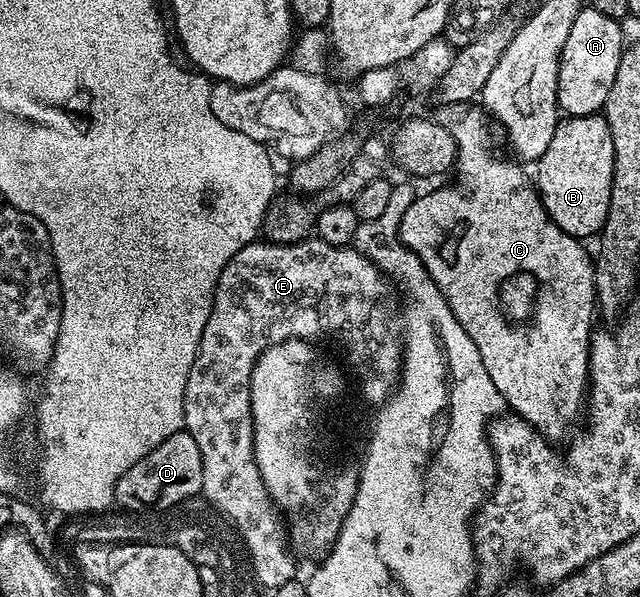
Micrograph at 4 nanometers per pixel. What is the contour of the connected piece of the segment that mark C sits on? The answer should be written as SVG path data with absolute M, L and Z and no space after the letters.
M455 107L447 115L449 127L452 129L455 140L455 163L454 172L459 172L459 177L463 180L463 189L435 189L432 193L416 196L415 201L405 213L405 219L401 219L399 224L399 237L407 244L407 248L412 249L416 256L421 259L425 271L437 283L449 311L461 323L465 329L465 335L477 343L477 351L481 351L481 363L485 363L485 371L489 371L489 379L493 379L493 387L502 395L506 408L522 421L528 421L532 427L543 434L548 439L559 437L575 421L575 416L580 416L585 405L585 394L589 388L589 378L587 376L587 351L591 347L591 335L593 324L587 318L587 313L596 312L597 302L595 299L595 267L593 257L587 254L587 249L582 240L573 235L569 235L547 214L547 208L543 205L543 199L539 196L538 188L527 181L527 173L522 164L514 160L506 161L503 157L494 157L487 144L491 141L491 129L487 126L489 117L482 108L476 107Z

